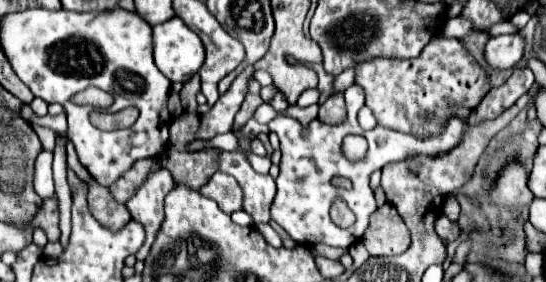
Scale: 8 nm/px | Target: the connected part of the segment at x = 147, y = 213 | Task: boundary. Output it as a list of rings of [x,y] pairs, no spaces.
[[[167,168],[155,170],[149,174],[149,178],[141,184],[141,188],[135,192],[135,196],[127,202],[127,208],[131,212],[133,220],[139,220],[145,226],[147,238],[141,250],[135,254],[137,260],[145,260],[151,244],[155,242],[155,236],[163,224],[163,198],[171,192],[173,188],[173,178]]]

